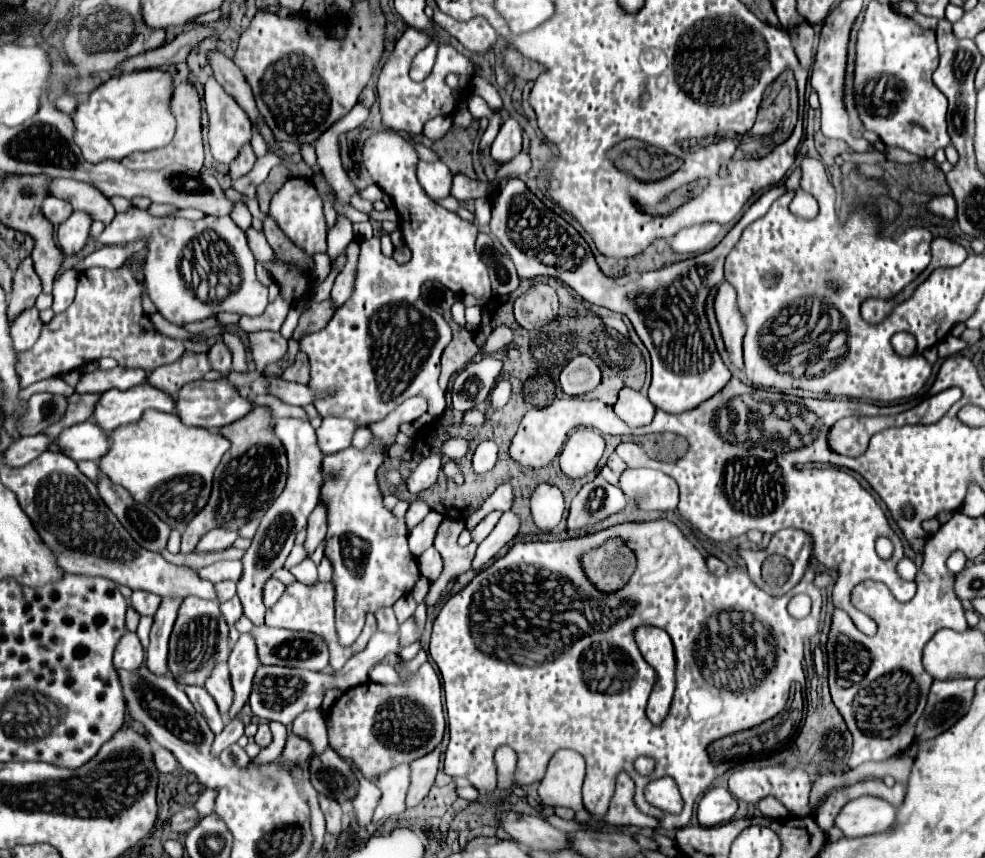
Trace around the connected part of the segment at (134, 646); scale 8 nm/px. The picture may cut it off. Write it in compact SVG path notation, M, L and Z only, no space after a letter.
M126 632L116 646L114 652L114 668L116 670L136 670L136 666L144 664L144 650L136 634Z

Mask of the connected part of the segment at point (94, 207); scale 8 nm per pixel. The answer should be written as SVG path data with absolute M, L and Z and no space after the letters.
M50 180L48 194L68 200L74 210L84 210L94 220L100 220L104 224L112 222L112 218L116 216L110 200L104 194L100 194L100 190L96 190L92 184L76 180Z

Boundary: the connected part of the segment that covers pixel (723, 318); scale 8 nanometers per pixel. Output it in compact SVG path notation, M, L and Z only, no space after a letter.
M724 282L718 288L714 310L716 310L720 330L722 330L726 350L730 352L730 360L736 368L742 370L744 368L742 340L746 334L746 326L744 326L744 316L740 314L738 306L736 306L736 290L728 282Z

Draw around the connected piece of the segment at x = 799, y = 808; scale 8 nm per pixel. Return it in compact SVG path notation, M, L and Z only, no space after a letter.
M774 764L774 766L762 766L762 768L756 768L756 766L738 768L736 772L732 772L732 776L728 780L728 788L736 800L742 800L748 804L758 804L762 798L774 796L790 812L796 812L796 816L804 816L806 800L808 800L812 784L810 784L808 772L804 768L788 770L784 764Z

